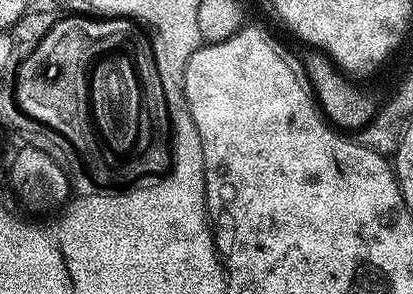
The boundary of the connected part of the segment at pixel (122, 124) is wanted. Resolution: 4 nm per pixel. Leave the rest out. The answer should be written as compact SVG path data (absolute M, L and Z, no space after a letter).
M105 54L92 64L90 69L90 105L91 121L99 139L104 139L103 147L109 153L131 153L136 139L142 131L142 113L140 110L140 83L132 60L126 54Z

